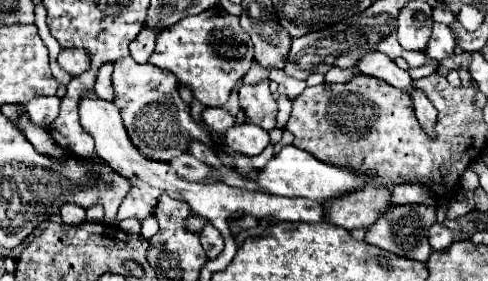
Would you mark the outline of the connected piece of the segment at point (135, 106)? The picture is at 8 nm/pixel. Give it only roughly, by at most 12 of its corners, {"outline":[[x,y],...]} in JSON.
{"outline":[[114,63],[114,105],[134,147],[170,163],[212,135],[176,75]]}

